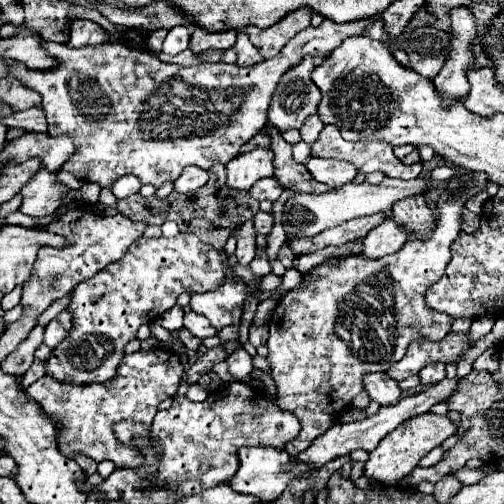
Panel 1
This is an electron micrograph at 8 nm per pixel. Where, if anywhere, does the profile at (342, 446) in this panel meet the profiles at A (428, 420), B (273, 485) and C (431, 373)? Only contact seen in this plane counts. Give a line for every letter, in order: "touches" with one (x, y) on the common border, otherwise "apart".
A: touches (396, 427)
B: touches (302, 463)
C: touches (436, 382)

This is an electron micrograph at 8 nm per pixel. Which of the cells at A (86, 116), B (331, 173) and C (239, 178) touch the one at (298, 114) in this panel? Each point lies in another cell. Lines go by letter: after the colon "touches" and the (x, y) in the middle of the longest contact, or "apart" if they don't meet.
A: touches (280, 79)
B: apart
C: apart

